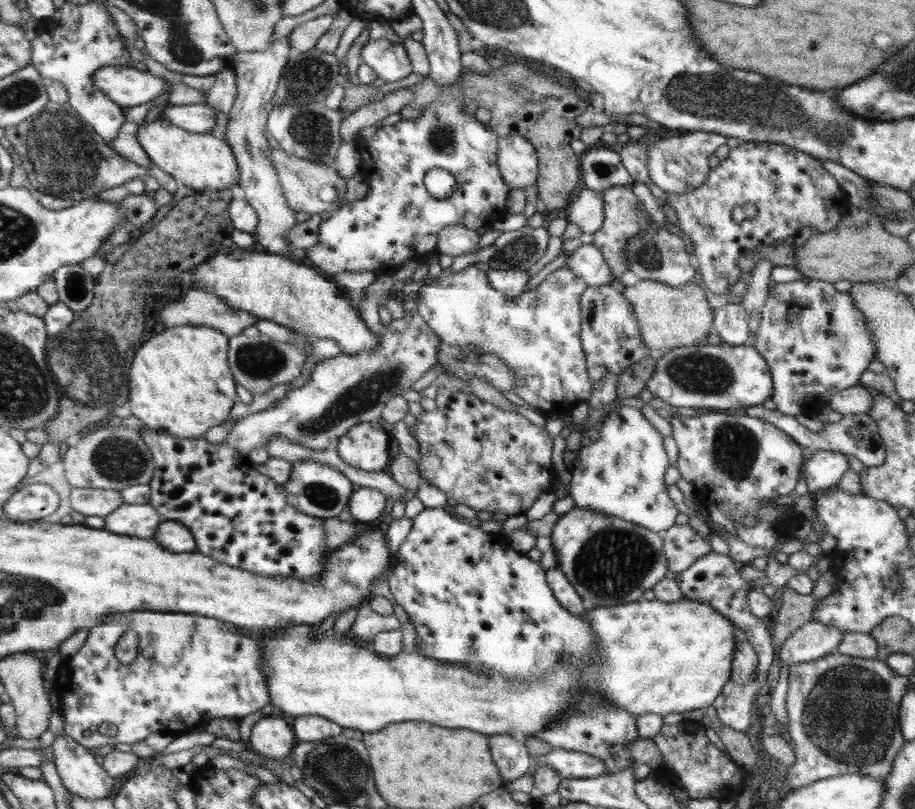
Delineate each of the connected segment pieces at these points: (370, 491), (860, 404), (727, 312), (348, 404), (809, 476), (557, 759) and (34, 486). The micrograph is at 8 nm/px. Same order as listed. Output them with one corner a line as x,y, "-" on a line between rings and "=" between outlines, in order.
356,486
351,494
348,510
353,519
365,524
378,523
384,516
387,496
370,487
=
854,385
850,388
834,393
826,407
840,412
840,414
866,413
873,401
873,390
863,385
=
727,303
713,311
713,329
722,339
722,343
735,346
745,345
750,339
749,322
745,308
740,303
=
417,311
406,314
402,319
394,319
385,326
380,336
380,345
374,351
352,355
340,353
334,358
319,362
315,371
312,371
308,383
288,391
281,399
281,403
236,421
223,442
244,455
248,455
256,448
266,446
273,436
285,436
290,442
312,450
334,447
339,438
353,426
379,421
379,409
390,400
390,397
410,390
410,384
424,376
437,363
440,344
442,340
430,329
=
813,451
810,458
803,460
802,474
808,490
834,488
842,475
850,469
846,454
840,451
=
553,749
552,752
536,758
536,768
547,764
551,766
563,779
592,778
607,774
605,764
584,752
=
32,483
20,486
10,499
3,506
6,518
16,521
40,521
50,519
50,514
58,510
60,499
52,486
46,483

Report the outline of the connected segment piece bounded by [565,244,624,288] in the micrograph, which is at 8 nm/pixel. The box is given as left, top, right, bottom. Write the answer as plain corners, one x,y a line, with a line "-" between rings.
584,244
568,260
566,267
572,270
578,277
581,277
588,287
606,285
620,285
624,288
622,278
612,277
612,271
605,262
601,252
592,244

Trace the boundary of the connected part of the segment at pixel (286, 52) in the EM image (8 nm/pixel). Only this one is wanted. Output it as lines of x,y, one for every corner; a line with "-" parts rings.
284,37
278,42
273,42
270,47
265,48
264,50
237,52
232,58
229,58
229,64
232,64
235,69
236,86
238,91
236,100
228,114
229,121
226,125
225,133
227,138
226,142
232,147
240,171
238,186
244,191
244,198
246,198
247,203
250,204
250,207
254,208
254,211
258,215
258,223
254,230
254,234
257,234
258,244
261,246
260,250
268,254
282,256
282,258
287,258
288,260
290,260
289,256
292,254
292,248
290,246
290,241
286,239
286,236
288,236
290,230
295,226
298,226
298,221
296,221
296,212
293,209
290,209
290,206
286,203
286,197
282,195
282,187
278,180
276,169
273,167
273,164
269,159
269,150
272,147
268,144
264,132
267,126
268,116
268,110
266,108
270,99
274,96
280,75
284,70
286,61
291,56
291,50
292,47
289,43
288,37

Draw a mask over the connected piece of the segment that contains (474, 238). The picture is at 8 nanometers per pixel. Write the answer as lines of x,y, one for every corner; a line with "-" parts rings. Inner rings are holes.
451,225
438,233
436,251
453,258
473,254
478,250
480,238
476,229
463,230
458,226

